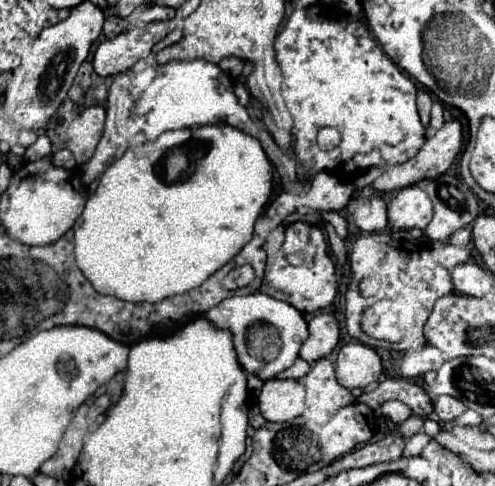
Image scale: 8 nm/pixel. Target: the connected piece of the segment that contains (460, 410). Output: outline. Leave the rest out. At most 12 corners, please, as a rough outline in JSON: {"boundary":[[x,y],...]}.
{"boundary":[[438,396],[436,416],[444,424],[454,422],[466,412],[458,398]]}

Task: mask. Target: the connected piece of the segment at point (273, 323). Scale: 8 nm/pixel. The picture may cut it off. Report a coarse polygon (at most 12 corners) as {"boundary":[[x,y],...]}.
{"boundary":[[232,294],[204,318],[232,334],[260,380],[292,366],[308,334],[296,308]]}

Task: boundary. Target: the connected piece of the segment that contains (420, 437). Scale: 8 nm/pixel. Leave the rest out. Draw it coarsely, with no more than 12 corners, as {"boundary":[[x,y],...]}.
{"boundary":[[426,432],[406,438],[402,456],[422,454],[424,446],[432,442]]}

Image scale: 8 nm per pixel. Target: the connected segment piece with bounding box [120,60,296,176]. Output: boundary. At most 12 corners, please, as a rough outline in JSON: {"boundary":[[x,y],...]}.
{"boundary":[[204,60],[138,74],[132,144],[166,130],[230,124],[256,138],[280,176],[292,154]]}

